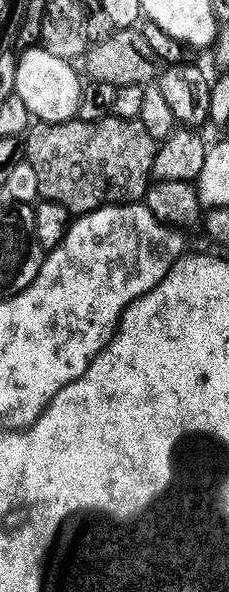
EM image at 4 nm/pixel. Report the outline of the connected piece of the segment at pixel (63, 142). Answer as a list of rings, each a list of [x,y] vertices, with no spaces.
[[[104,115],[101,121],[73,119],[56,125],[31,126],[26,137],[26,161],[37,172],[41,194],[49,202],[79,215],[101,205],[131,202],[145,192],[152,177],[158,142],[139,120],[127,121],[124,117],[127,116]]]

